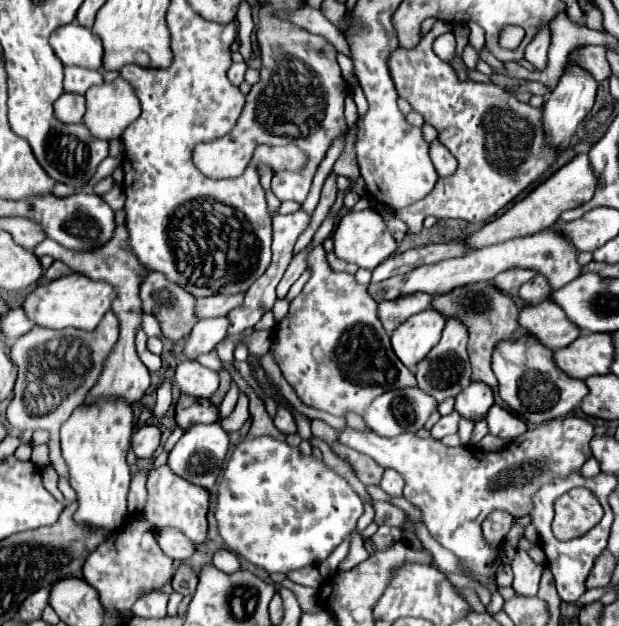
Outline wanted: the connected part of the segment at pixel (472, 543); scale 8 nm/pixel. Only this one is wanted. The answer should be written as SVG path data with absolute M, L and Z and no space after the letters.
M575 415L553 419L553 423L543 423L537 429L525 431L521 437L511 441L507 449L495 451L495 453L483 451L479 447L471 447L471 449L469 447L447 447L433 437L423 439L417 433L403 433L397 437L381 437L381 435L373 433L371 429L359 431L359 429L349 427L349 425L345 425L337 433L339 433L339 443L345 443L347 447L353 447L359 453L369 455L379 465L391 467L405 477L407 485L403 489L403 497L421 509L423 523L429 529L431 537L435 541L439 541L447 551L455 553L459 557L459 565L461 565L463 575L477 581L489 593L497 591L495 569L501 565L501 555L483 537L483 533L481 533L483 519L493 509L507 511L513 517L527 515L529 513L529 495L533 495L531 491L535 491L541 483L545 483L545 479L551 479L553 475L569 475L569 471L579 471L583 467L583 463L591 457L589 441L595 435L593 425L581 417L575 417Z

